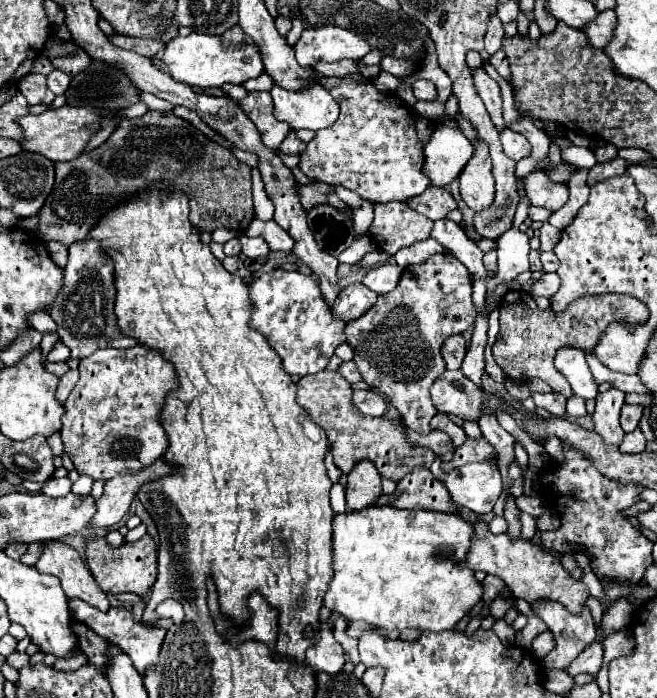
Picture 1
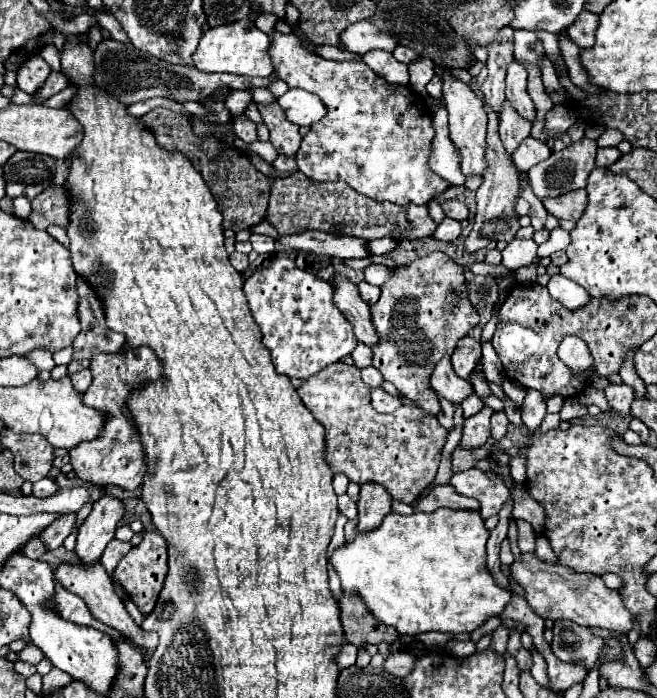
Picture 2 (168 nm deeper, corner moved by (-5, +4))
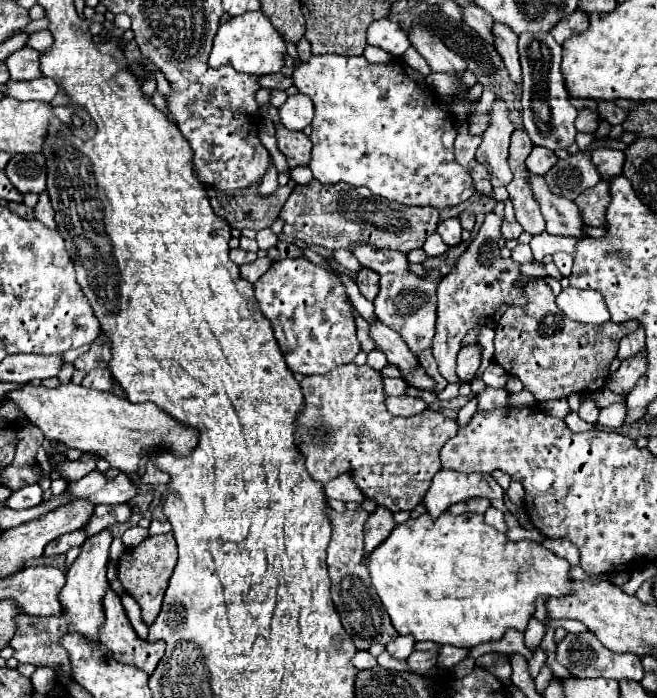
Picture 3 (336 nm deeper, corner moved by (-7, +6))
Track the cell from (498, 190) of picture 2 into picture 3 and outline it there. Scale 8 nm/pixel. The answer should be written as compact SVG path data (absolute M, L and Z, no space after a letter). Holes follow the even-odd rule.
M493 211L487 213L477 237L469 243L467 251L459 257L455 269L441 279L437 287L437 333L433 337L433 357L439 365L439 373L449 383L459 383L455 373L455 357L461 349L461 341L469 329L483 323L495 327L499 317L507 311L509 305L525 305L521 289L515 289L513 283L521 275L519 265L511 259L501 259L499 239L501 239L503 219Z

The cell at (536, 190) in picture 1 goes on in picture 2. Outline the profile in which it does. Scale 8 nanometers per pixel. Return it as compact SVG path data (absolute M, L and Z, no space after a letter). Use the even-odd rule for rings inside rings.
M579 189L579 191L571 191L559 199L547 199L547 203L543 203L547 207L547 211L551 215L555 215L557 219L573 219L577 221L585 207L587 207L587 191Z

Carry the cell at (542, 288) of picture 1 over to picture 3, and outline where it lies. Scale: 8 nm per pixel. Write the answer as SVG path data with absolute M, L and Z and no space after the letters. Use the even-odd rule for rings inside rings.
M569 285L557 295L557 305L569 319L579 323L599 325L609 321L609 311L601 293L591 289L575 289Z

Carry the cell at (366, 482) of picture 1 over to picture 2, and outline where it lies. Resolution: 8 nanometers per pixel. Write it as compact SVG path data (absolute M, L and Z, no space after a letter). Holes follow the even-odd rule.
M369 485L361 487L361 497L357 503L359 509L359 531L373 531L377 529L385 515L391 513L391 495L387 495L385 487Z

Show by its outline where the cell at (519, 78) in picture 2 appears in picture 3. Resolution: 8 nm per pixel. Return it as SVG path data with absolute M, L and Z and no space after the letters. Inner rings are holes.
M493 23L493 35L497 43L497 51L509 71L509 77L513 83L521 85L521 65L517 55L517 35L503 23Z

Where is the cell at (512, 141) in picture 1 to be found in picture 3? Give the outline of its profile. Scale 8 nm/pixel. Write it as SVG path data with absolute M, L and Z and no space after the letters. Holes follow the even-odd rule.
M539 145L533 147L531 155L525 161L527 169L535 175L545 175L555 163L557 163L557 155L551 149L541 149Z

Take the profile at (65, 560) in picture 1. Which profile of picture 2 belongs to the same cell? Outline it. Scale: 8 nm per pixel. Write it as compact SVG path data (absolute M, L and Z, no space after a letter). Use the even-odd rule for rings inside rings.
M63 563L63 565L59 565L57 571L55 571L55 579L57 579L67 591L79 595L79 597L87 603L91 615L93 615L97 621L101 621L101 623L113 627L115 631L119 631L125 639L131 641L133 647L143 649L143 651L145 651L145 655L143 655L145 659L149 659L149 657L153 655L153 651L155 651L155 647L157 647L157 643L159 643L159 635L147 633L147 631L143 631L139 625L135 625L135 621L133 621L131 615L127 613L123 601L121 601L119 595L115 593L113 581L111 581L111 577L107 575L107 571L103 569L101 563L97 563L97 565L93 565L93 567L83 567L81 563L77 563L77 565Z

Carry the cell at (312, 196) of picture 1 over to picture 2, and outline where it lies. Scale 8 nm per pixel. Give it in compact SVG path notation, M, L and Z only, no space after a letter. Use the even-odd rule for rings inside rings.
M301 171L285 179L273 179L267 221L279 231L279 235L295 235L295 233L313 229L313 231L325 231L325 233L341 231L343 235L361 237L365 241L405 235L411 229L405 207L359 195L343 181L337 181L337 183L313 181Z

